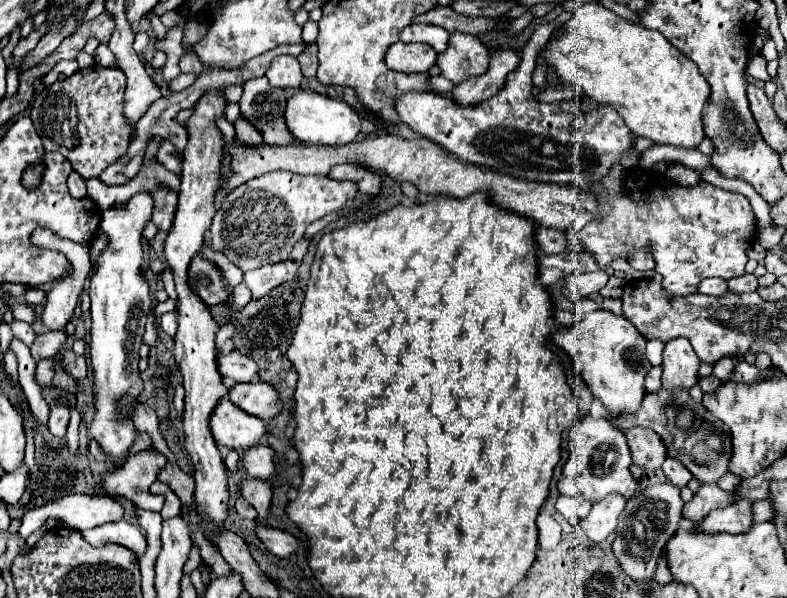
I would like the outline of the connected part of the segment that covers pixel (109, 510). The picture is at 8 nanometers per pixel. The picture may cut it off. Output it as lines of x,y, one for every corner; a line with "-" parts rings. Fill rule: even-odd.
69,494
69,496
63,496
59,500
53,500
41,508
33,508
33,510
27,510
25,516
23,516
23,524
19,528
19,536
23,540
29,538
29,534
37,528
43,526
43,522
47,518
57,518
61,520
65,526
69,528
75,528
75,530
89,530
89,528
95,528
95,526
101,526
101,524
107,524
107,522
119,522
123,518
123,506
109,498
109,496
99,496
99,494

